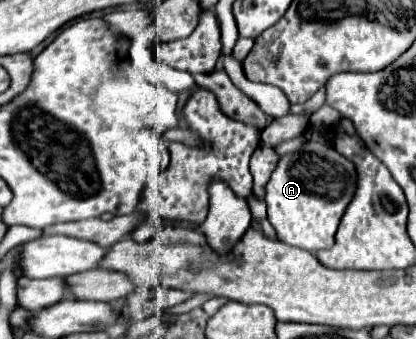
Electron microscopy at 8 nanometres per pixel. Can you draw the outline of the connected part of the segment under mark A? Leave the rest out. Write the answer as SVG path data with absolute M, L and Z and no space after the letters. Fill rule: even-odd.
M307 140L307 144L299 152L283 156L279 160L279 168L275 168L275 172L271 174L271 180L267 184L267 196L265 196L265 202L269 202L269 222L275 228L279 240L289 246L297 246L297 248L303 248L309 252L331 248L335 244L335 234L337 234L339 222L341 222L349 202L353 200L355 190L357 190L355 164L351 160L347 160L343 154L339 154L335 148L331 148L327 144L323 146L321 142Z

